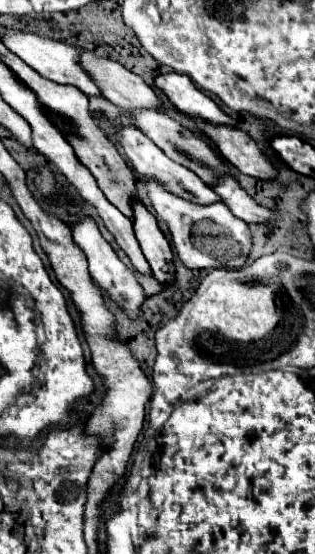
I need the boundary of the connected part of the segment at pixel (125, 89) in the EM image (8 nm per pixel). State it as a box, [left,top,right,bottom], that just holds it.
[79,47,161,111]

